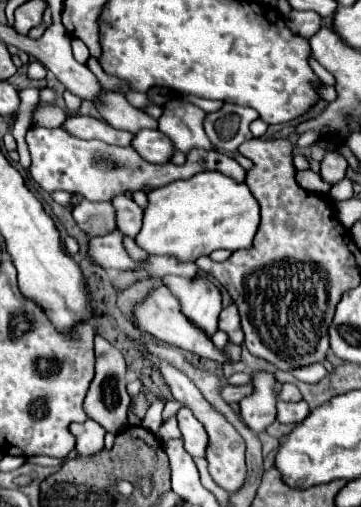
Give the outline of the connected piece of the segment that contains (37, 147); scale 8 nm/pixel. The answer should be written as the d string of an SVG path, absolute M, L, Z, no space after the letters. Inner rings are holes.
M29 129L27 131L27 145L31 153L31 177L47 191L67 191L83 195L87 201L109 201L111 195L127 193L143 189L145 193L163 185L169 185L177 179L191 179L191 175L203 173L203 171L219 171L237 183L243 183L247 177L247 171L227 153L219 151L189 151L187 161L183 165L163 163L163 165L151 165L143 163L139 155L131 147L115 147L107 145L103 141L83 141L75 139L63 129Z

